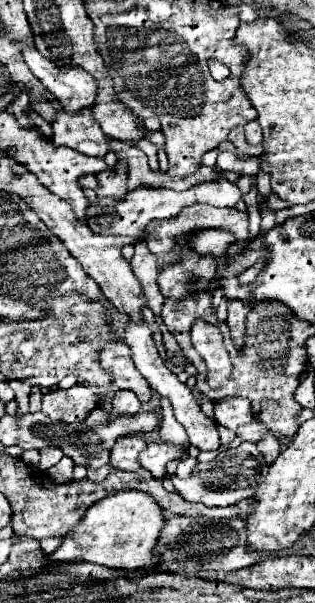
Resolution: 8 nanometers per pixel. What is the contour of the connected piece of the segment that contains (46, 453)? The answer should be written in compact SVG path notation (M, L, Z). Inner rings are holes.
M58 446L42 448L42 450L40 450L40 468L42 468L42 470L46 470L46 468L50 468L50 466L58 464L62 456L64 456L64 454L62 454L62 450L58 450Z

